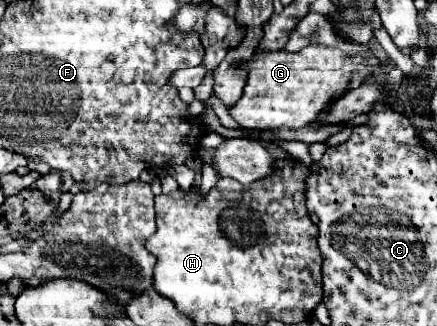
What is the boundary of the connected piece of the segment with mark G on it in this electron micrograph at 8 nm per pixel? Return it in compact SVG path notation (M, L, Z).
M307 46L299 52L263 52L257 54L257 58L249 60L243 64L243 68L247 70L247 84L243 88L241 98L229 108L229 114L235 122L239 122L245 128L303 128L309 126L315 120L315 114L319 114L319 110L331 100L341 96L343 92L347 92L349 88L359 86L359 82L363 82L363 78L367 76L377 76L383 78L383 70L379 70L381 62L375 56L345 56L341 50L337 48L325 48L325 46Z

